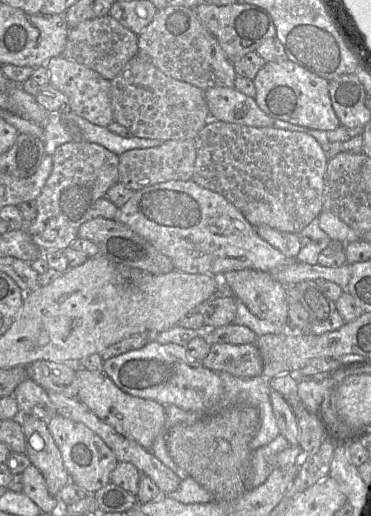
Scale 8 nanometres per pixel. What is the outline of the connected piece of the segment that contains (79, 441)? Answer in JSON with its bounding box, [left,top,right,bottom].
[46,414,118,493]

